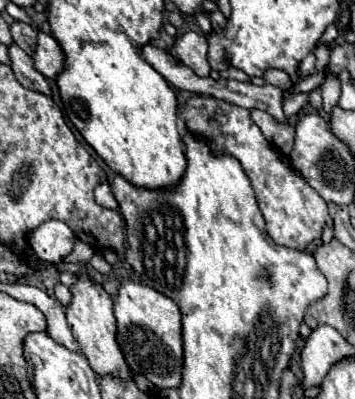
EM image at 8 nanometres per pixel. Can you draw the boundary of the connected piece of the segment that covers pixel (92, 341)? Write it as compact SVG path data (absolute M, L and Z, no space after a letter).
M79 274L79 280L71 286L71 292L73 292L73 302L67 306L67 322L81 352L87 356L93 372L97 376L115 376L119 380L131 380L129 364L125 362L125 356L117 342L117 322L113 316L111 296L99 284L95 284L87 274Z

